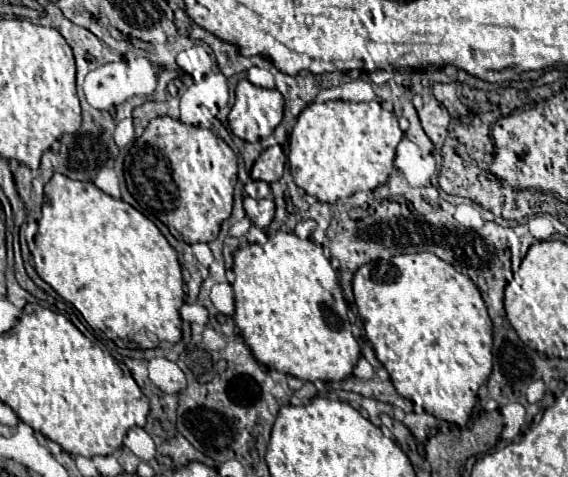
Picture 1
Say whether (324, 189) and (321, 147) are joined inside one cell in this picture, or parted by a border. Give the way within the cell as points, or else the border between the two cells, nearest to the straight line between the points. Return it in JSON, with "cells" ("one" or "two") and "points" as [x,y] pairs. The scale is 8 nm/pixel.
{"cells":"one","points":[[327,168]]}

